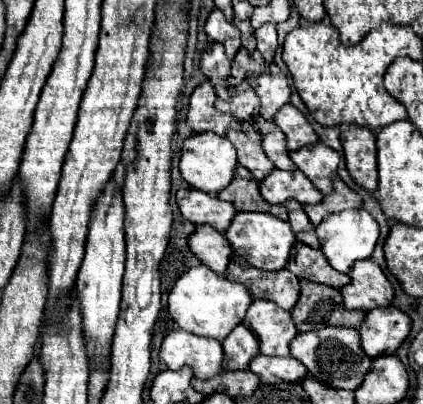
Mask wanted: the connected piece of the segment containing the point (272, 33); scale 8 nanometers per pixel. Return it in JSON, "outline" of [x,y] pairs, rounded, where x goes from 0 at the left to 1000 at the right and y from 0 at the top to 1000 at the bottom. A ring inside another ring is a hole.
{"outline":[[[626,57],[622,67],[603,72],[603,92],[608,92],[608,121],[617,126],[617,136],[626,141],[626,156],[645,156],[645,136],[655,126],[655,72],[645,57]]]}

